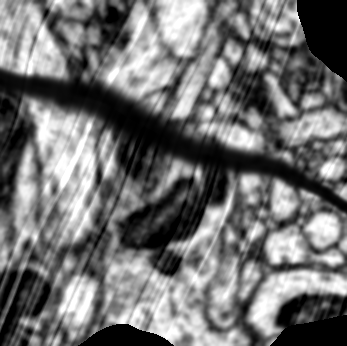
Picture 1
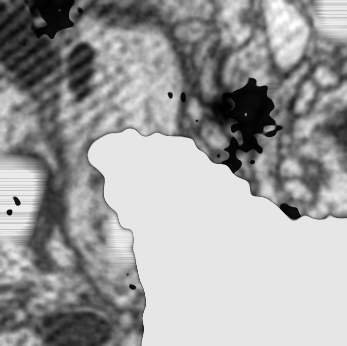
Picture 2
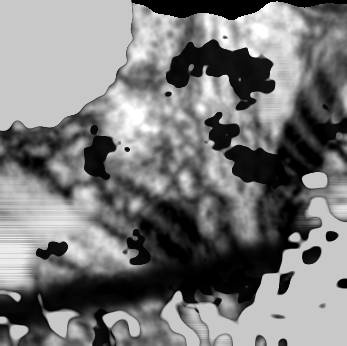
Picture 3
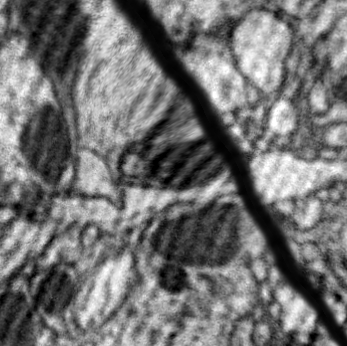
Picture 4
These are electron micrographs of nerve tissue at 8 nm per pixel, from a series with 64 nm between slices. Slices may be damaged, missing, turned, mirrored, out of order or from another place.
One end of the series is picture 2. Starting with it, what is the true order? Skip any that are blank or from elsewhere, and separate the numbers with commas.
2, 1, 4, 3

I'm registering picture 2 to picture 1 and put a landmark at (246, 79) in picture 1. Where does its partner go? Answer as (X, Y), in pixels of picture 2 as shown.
(332, 108)

